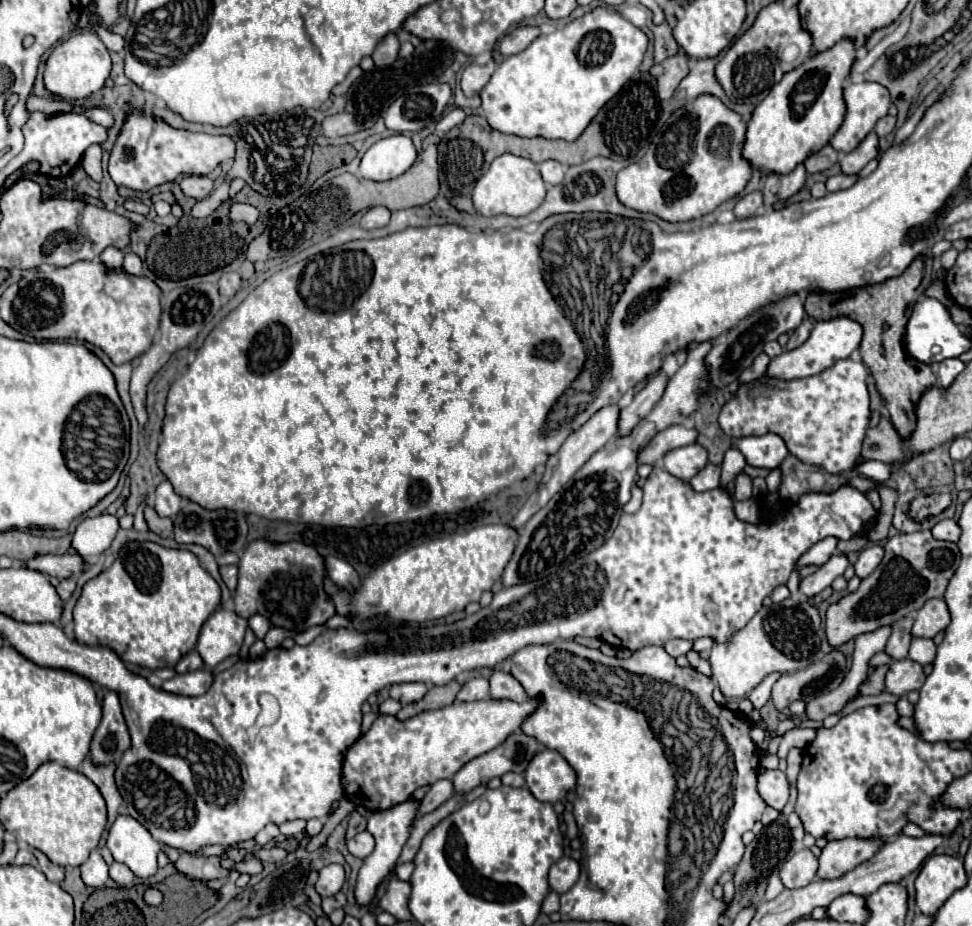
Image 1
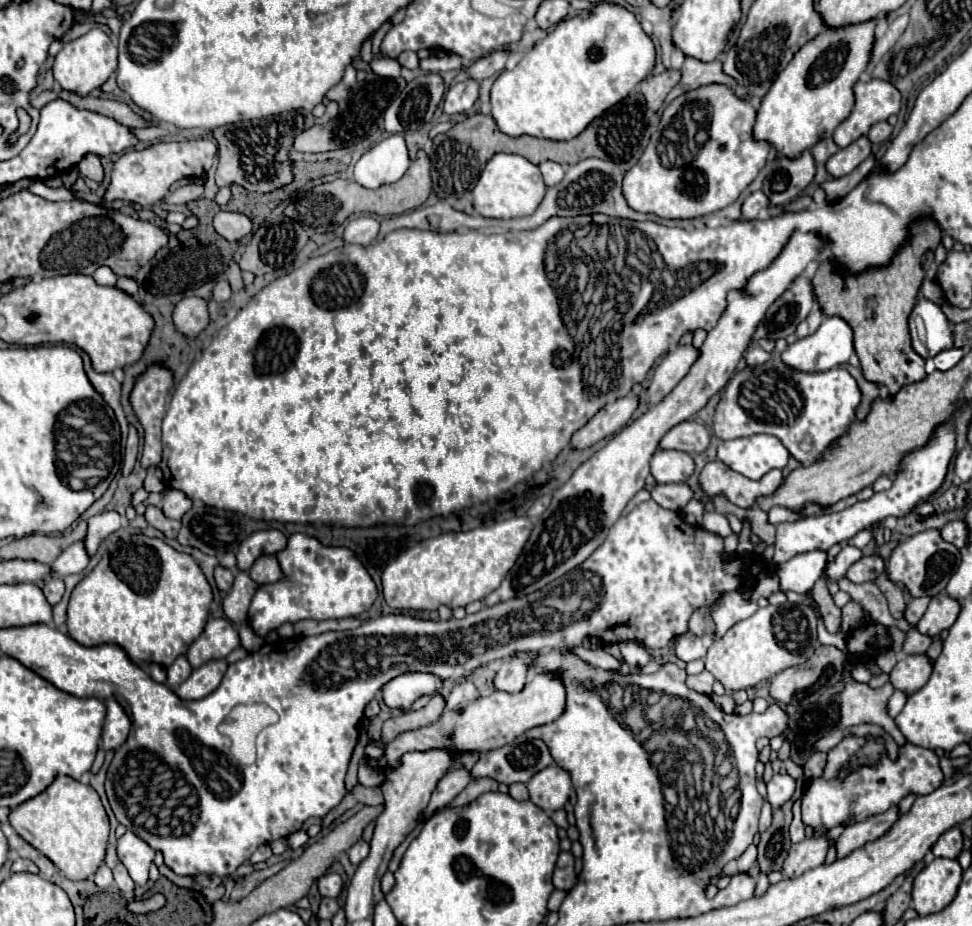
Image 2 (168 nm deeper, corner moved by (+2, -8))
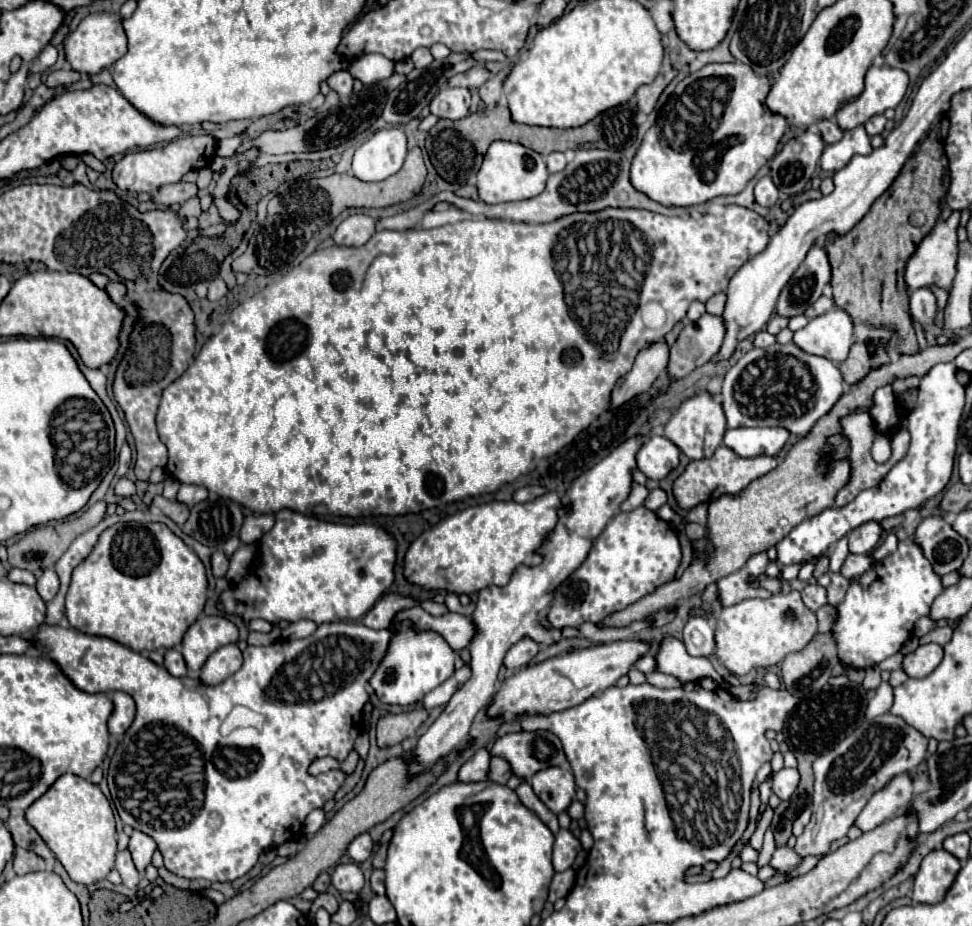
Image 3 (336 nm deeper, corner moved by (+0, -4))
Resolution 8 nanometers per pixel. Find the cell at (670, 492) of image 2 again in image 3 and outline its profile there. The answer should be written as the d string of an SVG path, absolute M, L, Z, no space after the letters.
M652 489L650 491L650 495L646 497L646 501L644 501L644 505L648 507L648 509L652 509L652 511L656 511L656 509L660 509L664 503L668 503L668 493L664 491L664 489Z

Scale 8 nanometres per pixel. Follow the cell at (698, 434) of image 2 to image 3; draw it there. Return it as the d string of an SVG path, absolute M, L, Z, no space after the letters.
M700 393L680 405L680 409L670 417L670 421L664 427L664 437L668 437L682 453L686 453L690 459L702 459L711 457L715 450L722 444L724 433L727 429L724 411L720 403L712 399L710 393Z

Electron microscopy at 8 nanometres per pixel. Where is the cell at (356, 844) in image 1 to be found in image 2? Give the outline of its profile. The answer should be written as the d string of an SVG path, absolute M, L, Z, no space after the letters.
M358 841L358 843L354 843L352 847L350 847L350 851L348 851L348 857L350 857L350 861L354 863L354 865L360 865L364 859L366 859L366 855L370 853L370 845L366 843L366 841Z

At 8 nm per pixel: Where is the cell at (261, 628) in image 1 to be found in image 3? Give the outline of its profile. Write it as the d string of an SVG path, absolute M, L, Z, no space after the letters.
M284 509L284 511L280 511L278 515L276 515L276 525L272 527L272 531L268 531L262 539L260 539L260 543L258 543L258 547L260 547L260 565L258 565L258 569L252 569L250 573L248 573L248 577L244 577L238 585L234 585L234 587L230 587L228 591L224 591L222 593L222 597L220 597L220 607L224 609L224 611L228 611L228 613L238 613L238 615L242 615L244 619L266 619L266 621L270 621L270 623L278 623L280 619L284 619L284 621L300 621L300 619L310 619L310 621L314 621L314 623L332 623L332 621L344 621L344 619L360 619L360 617L364 617L370 609L372 609L372 605L384 595L384 593L388 593L388 587L392 585L392 581L394 581L394 561L396 561L396 543L394 543L394 539L392 539L392 535L388 535L384 529L380 529L380 527L376 527L376 525L334 525L334 523L326 523L326 521L320 521L320 519L314 519L314 517L306 517L306 515L302 515L302 513L296 513L296 511L288 511L288 509Z

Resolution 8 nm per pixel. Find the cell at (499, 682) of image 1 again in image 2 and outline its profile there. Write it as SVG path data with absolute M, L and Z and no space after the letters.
M514 655L502 663L500 671L496 673L494 685L496 685L496 689L514 693L514 691L520 691L524 687L528 677L530 677L530 665L526 663L524 657Z

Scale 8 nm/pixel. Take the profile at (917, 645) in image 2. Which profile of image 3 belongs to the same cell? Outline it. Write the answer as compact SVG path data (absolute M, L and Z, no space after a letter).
M936 627L932 631L928 631L924 637L920 637L920 645L924 643L938 643L938 645L946 645L948 639L952 637L952 627Z

